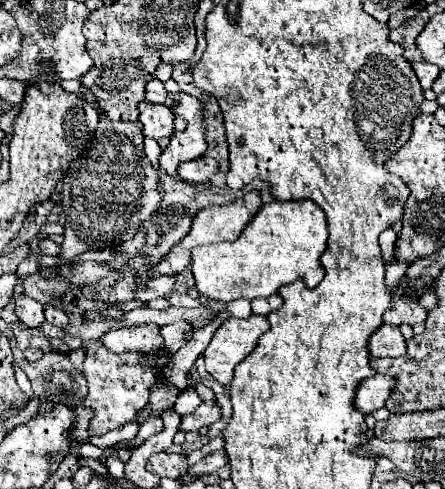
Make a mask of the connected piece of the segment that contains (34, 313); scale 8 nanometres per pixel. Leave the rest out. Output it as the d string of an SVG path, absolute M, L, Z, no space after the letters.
M20 295L16 297L16 317L20 323L24 323L26 327L40 327L44 323L44 313L42 313L42 303Z

